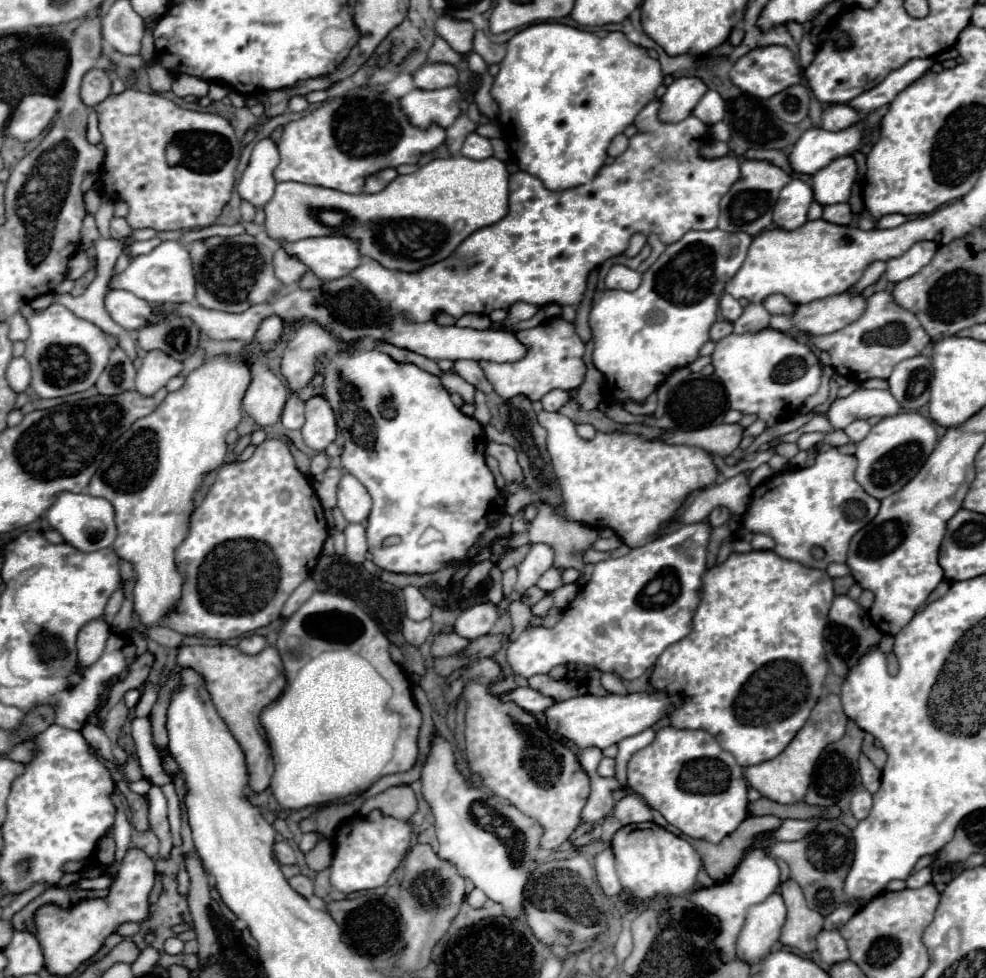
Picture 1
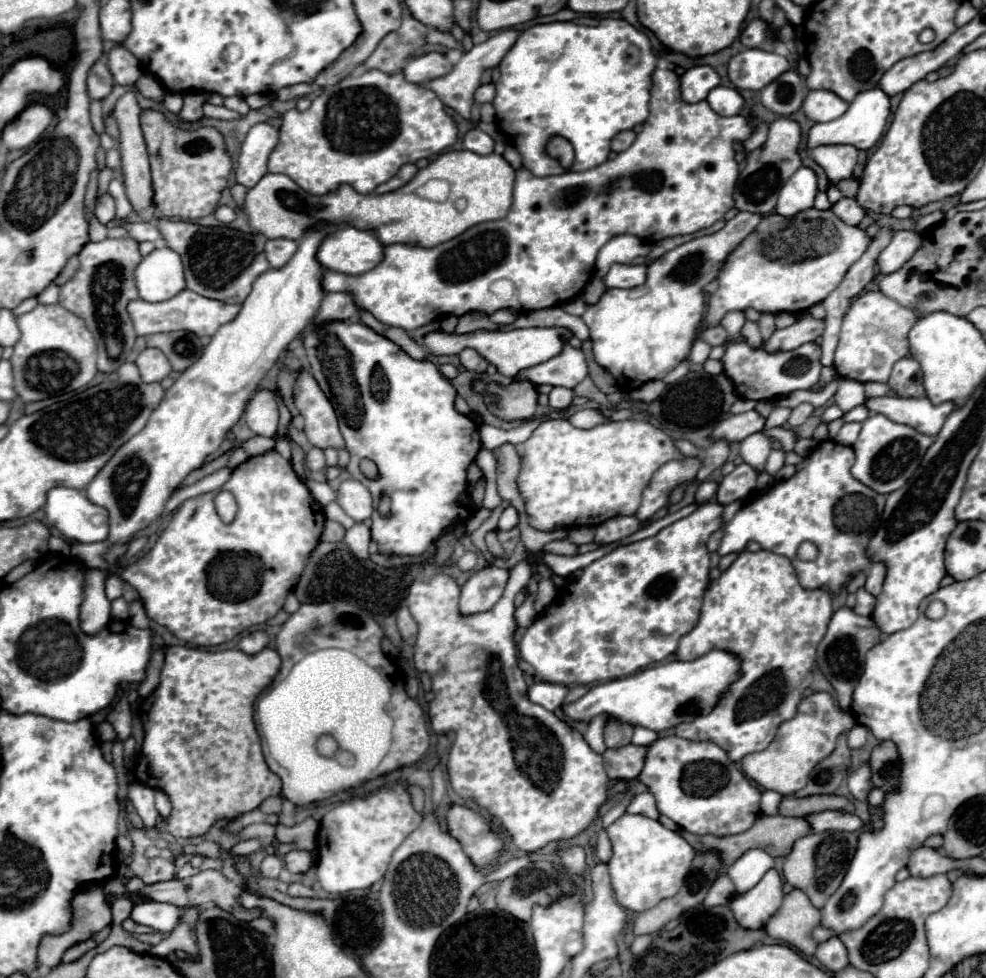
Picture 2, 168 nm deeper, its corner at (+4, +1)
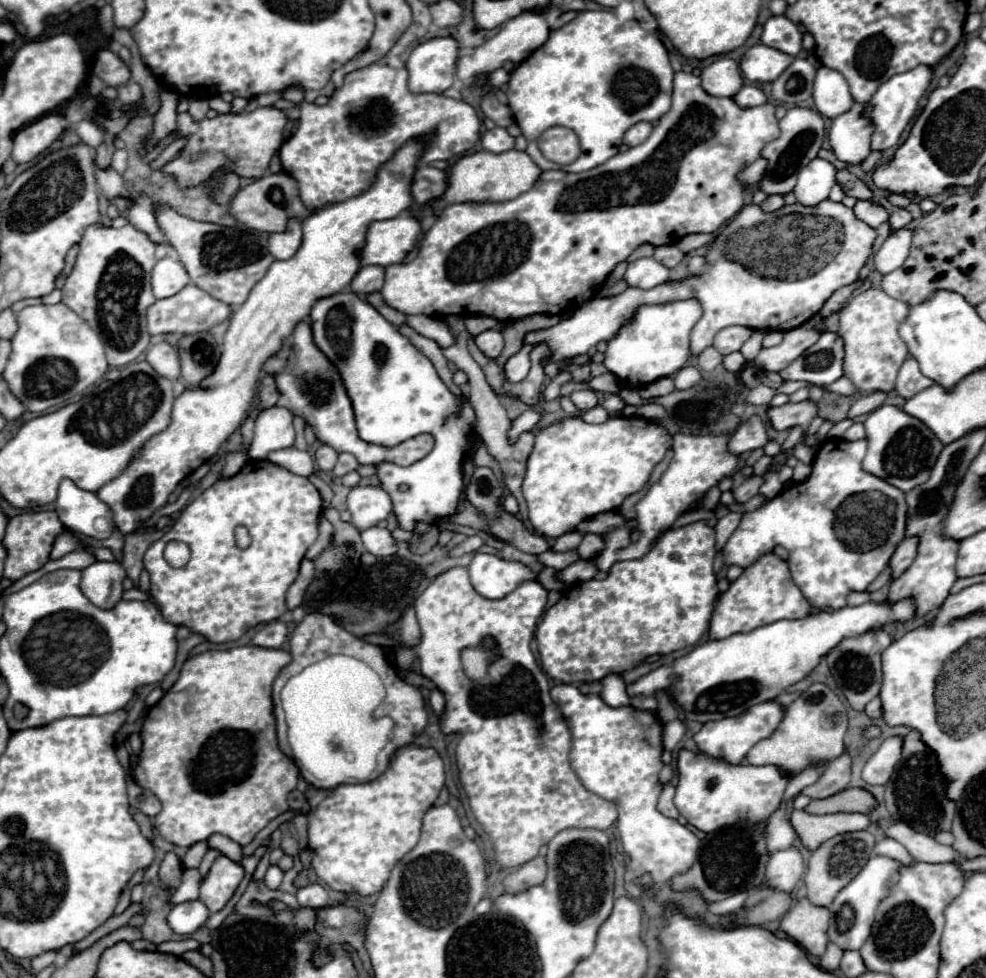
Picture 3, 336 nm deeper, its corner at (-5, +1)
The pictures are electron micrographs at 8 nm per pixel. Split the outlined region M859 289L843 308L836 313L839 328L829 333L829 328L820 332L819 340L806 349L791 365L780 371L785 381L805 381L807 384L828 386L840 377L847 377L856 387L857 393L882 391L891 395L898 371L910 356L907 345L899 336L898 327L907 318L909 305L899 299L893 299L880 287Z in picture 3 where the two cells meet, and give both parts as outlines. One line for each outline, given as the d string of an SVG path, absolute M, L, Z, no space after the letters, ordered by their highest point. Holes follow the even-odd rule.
M878 286L867 291L864 289L854 293L835 315L836 319L839 318L839 328L836 327L836 331L845 345L844 377L851 380L859 394L882 391L891 395L894 393L898 371L910 356L907 345L898 332L899 325L907 318L909 305L893 299Z
M836 330L820 332L819 340L806 349L791 365L780 371L785 381L805 381L828 386L844 376L845 345Z

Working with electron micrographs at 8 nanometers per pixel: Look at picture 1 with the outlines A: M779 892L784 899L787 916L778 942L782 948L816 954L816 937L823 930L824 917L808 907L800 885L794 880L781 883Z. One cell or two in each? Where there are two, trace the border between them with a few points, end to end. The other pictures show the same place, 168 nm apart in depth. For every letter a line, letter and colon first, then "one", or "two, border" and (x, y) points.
A: one

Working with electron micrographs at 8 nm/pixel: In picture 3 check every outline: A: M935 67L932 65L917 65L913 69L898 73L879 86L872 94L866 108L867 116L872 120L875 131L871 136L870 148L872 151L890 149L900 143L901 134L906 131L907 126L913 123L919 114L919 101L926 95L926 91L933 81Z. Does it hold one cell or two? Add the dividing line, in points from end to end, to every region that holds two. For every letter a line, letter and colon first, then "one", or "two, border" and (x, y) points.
A: one

